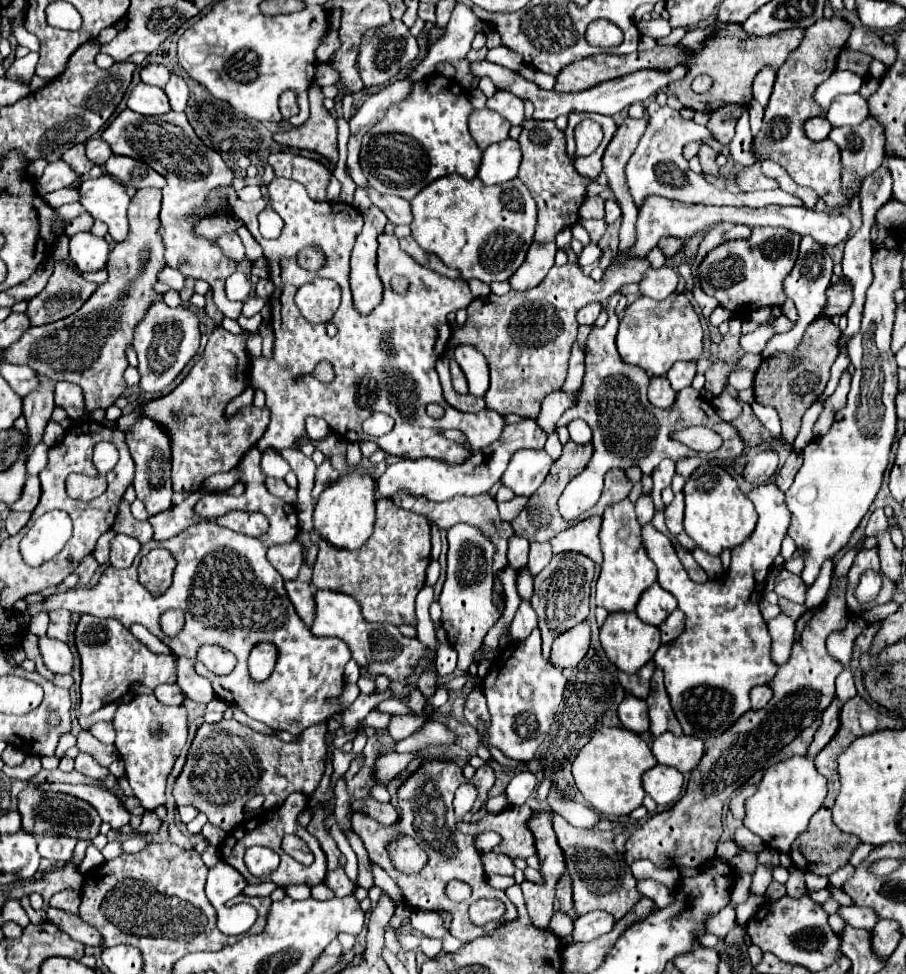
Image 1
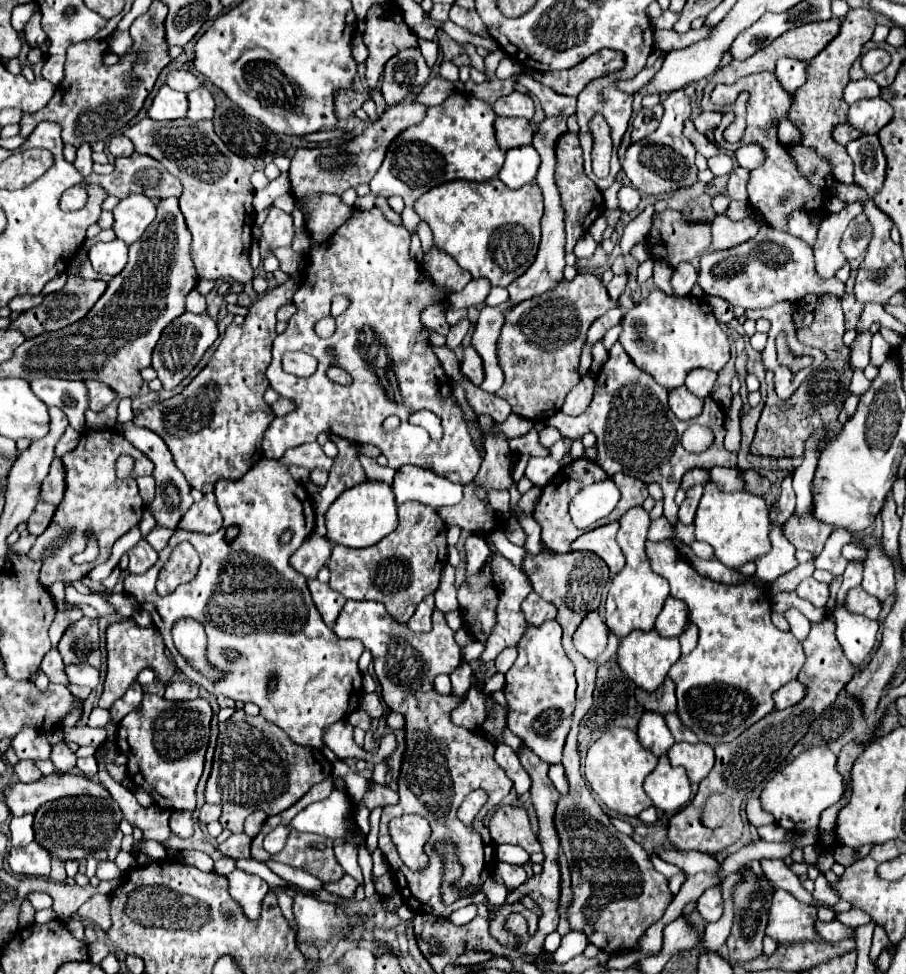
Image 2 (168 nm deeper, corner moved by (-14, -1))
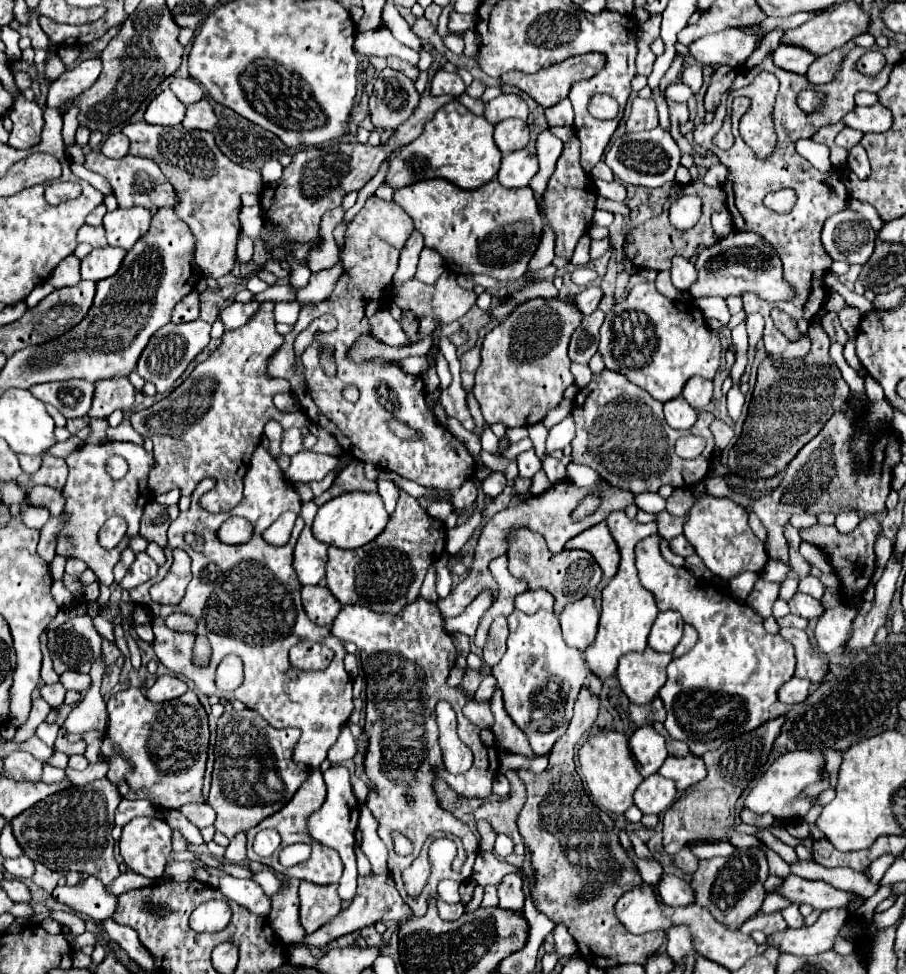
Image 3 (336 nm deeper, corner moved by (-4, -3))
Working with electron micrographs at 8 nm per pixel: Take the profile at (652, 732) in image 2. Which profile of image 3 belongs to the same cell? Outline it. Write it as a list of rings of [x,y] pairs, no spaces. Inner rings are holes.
[[[652,725],[634,731],[634,735],[630,737],[630,749],[642,777],[658,773],[664,759],[668,757],[668,751],[664,747],[664,737],[656,733]]]

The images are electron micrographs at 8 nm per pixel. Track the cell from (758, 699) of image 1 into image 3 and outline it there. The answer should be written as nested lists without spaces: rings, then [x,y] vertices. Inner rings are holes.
[[[792,677],[788,683],[784,683],[778,691],[778,697],[782,703],[802,703],[810,695],[810,681]]]

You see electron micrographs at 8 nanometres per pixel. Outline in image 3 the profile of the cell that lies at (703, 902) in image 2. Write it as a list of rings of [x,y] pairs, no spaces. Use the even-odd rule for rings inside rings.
[[[662,873],[658,885],[658,895],[660,899],[666,903],[666,905],[672,905],[672,907],[684,907],[684,905],[690,905],[694,903],[694,893],[690,889],[690,885],[676,877],[676,875],[668,875],[668,873]]]

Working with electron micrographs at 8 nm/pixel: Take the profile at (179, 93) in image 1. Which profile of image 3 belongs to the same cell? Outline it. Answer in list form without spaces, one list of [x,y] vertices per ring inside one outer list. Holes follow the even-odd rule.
[[[206,99],[190,105],[186,119],[182,121],[186,129],[200,129],[200,131],[212,131],[216,123],[218,123],[218,117],[214,115],[214,109]]]

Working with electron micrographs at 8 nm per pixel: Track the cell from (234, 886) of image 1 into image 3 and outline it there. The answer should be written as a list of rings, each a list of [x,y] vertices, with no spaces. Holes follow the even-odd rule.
[[[232,875],[220,877],[220,891],[226,899],[236,901],[254,915],[266,917],[270,913],[270,897],[252,879],[236,879]]]

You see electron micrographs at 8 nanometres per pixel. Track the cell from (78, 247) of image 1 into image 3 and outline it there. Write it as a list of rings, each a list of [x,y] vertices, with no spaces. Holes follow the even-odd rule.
[[[102,247],[92,249],[80,265],[80,277],[90,281],[102,281],[106,277],[112,277],[124,259],[126,251],[120,247]]]

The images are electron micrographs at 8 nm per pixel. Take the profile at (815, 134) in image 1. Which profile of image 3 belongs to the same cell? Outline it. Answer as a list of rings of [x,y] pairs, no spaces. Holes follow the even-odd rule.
[[[844,127],[844,129],[838,133],[836,143],[838,143],[840,147],[844,147],[844,149],[852,149],[854,145],[860,143],[862,135],[864,135],[862,131],[854,131],[854,129],[850,129],[850,127]]]

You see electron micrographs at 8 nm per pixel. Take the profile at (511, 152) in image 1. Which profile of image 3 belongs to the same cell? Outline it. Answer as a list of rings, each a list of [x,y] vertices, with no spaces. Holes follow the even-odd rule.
[[[528,149],[506,153],[498,171],[498,181],[504,187],[526,187],[538,171],[538,159]]]

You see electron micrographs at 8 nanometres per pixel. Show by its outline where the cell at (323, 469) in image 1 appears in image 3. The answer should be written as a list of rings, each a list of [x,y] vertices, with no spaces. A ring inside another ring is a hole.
[[[354,459],[340,475],[338,479],[334,479],[332,487],[328,491],[324,491],[320,497],[316,497],[316,505],[324,505],[326,501],[342,495],[342,493],[350,493],[350,491],[368,491],[368,493],[376,493],[376,483],[374,481],[368,481],[364,477],[364,465],[362,461]]]

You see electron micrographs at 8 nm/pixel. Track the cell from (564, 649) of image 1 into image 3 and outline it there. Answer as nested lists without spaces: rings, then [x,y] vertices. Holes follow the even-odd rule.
[[[586,595],[574,603],[568,603],[558,619],[566,645],[584,651],[596,637],[600,611],[596,609],[594,599]]]

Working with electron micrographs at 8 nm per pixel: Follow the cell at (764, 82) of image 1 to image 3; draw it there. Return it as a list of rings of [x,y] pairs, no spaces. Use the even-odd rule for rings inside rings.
[[[782,43],[774,51],[774,63],[780,69],[786,69],[786,71],[792,71],[792,73],[798,73],[798,75],[806,75],[808,67],[812,65],[814,59],[816,59],[816,55],[812,55],[804,47],[788,45],[788,43]]]

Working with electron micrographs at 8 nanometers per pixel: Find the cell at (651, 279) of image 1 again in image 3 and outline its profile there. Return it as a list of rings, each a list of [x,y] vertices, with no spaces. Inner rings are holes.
[[[674,257],[672,259],[672,283],[680,289],[680,291],[688,291],[690,285],[696,281],[698,273],[692,261],[684,259],[684,257]]]

